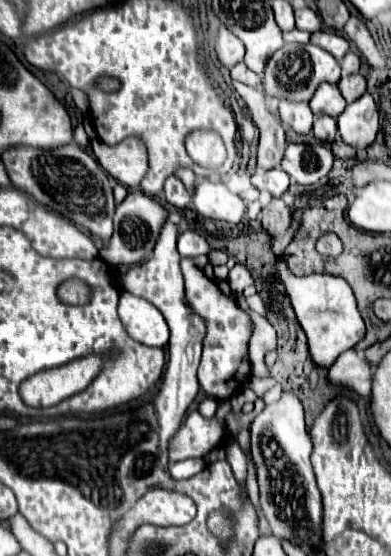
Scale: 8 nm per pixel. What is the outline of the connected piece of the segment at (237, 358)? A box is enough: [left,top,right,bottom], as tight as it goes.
[181,256,251,399]

